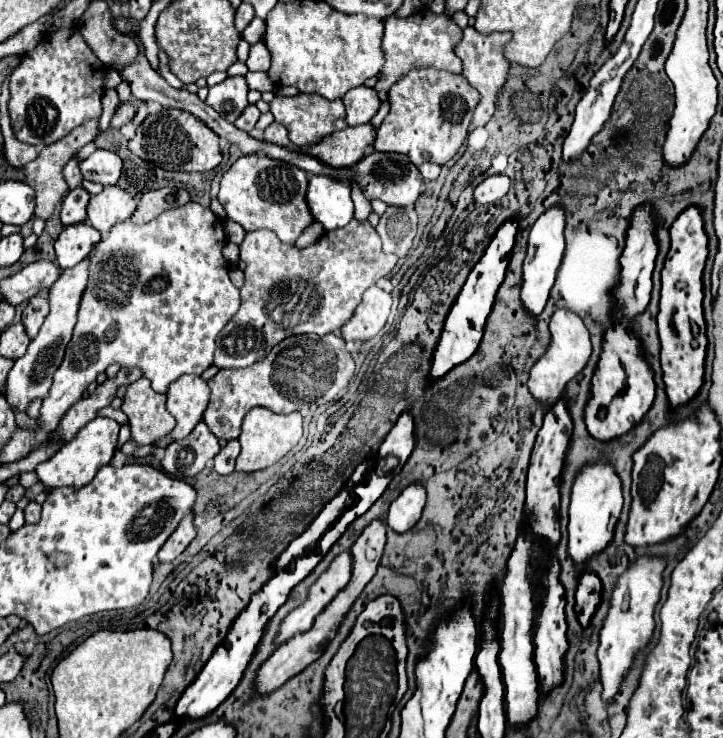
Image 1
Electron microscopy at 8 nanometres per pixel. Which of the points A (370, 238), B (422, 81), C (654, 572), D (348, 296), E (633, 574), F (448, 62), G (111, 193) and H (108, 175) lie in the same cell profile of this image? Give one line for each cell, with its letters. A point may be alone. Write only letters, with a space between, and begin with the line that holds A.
A D
B
C E
F
G
H

